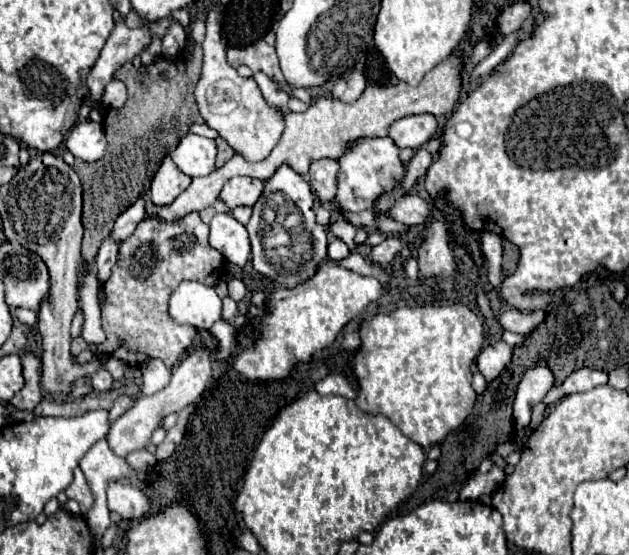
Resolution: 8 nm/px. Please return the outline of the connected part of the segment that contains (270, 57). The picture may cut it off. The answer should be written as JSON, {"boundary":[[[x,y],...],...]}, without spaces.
{"boundary":[[[258,39],[256,43],[248,45],[248,49],[230,47],[228,49],[228,63],[238,69],[240,65],[248,65],[252,71],[264,71],[272,81],[286,85],[286,79],[278,67],[276,49],[268,45],[264,39]]]}

